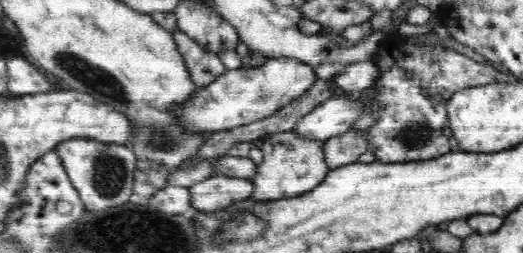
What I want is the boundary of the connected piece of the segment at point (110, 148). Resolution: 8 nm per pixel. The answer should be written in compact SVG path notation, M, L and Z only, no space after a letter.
M73 137L61 141L54 150L60 154L66 173L81 196L85 212L110 210L129 203L138 160L130 148L86 137Z

